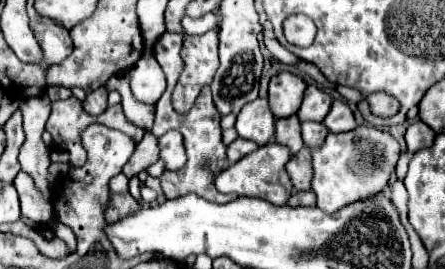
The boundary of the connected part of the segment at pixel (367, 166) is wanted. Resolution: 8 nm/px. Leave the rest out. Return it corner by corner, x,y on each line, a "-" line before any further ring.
357,125
353,131
347,133
329,133
325,145
311,151
313,155
313,191
317,193
317,207
325,213
335,213
347,203
355,203
359,199
369,199
375,193
387,189
389,179
395,171
399,159
399,143
385,131
379,131
373,125

